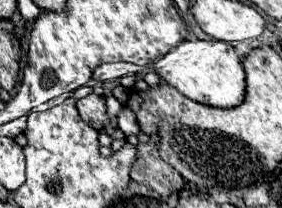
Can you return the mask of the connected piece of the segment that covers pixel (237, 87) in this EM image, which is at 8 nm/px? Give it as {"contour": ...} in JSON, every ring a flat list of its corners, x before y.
{"contour":[[182,41,178,47,154,63,154,71,160,75,160,79,196,103,231,108,240,105,244,99,246,85,242,61,234,53,234,47,224,41]]}

